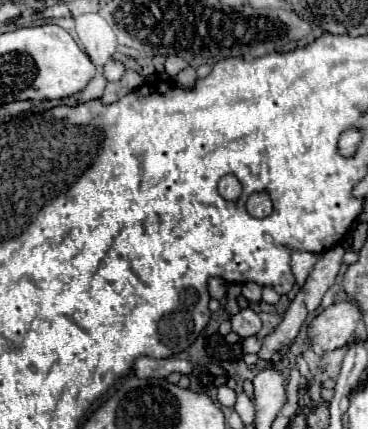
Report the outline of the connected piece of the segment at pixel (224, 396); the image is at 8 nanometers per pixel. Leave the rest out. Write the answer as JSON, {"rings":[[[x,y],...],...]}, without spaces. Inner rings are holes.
{"rings":[[[227,385],[220,386],[217,389],[217,399],[221,406],[233,407],[236,401],[236,392]]]}

